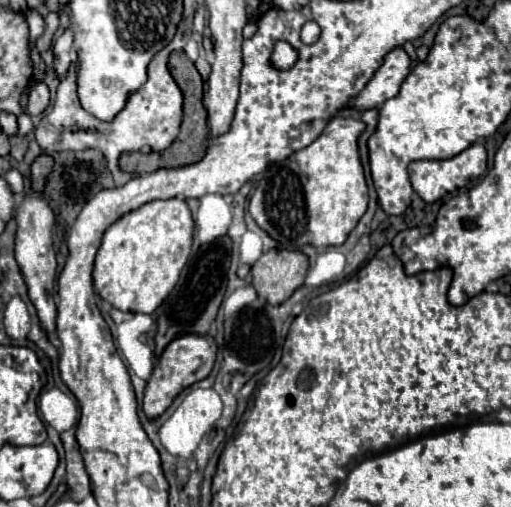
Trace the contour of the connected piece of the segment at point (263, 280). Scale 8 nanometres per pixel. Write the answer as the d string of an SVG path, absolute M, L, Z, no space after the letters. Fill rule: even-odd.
M270 249L250 269L252 287L270 305L284 303L308 273L308 257L300 251Z

